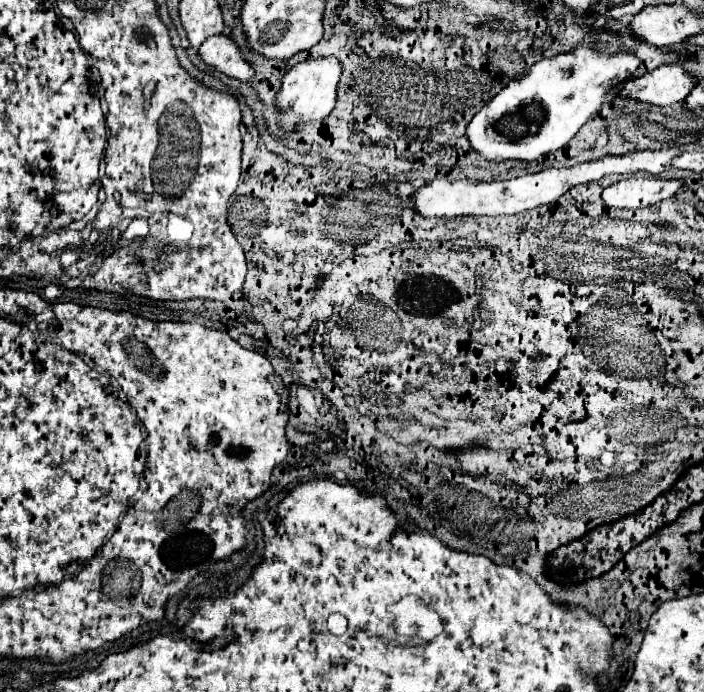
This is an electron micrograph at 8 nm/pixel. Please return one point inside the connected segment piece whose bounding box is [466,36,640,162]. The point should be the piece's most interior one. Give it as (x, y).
(541, 112)

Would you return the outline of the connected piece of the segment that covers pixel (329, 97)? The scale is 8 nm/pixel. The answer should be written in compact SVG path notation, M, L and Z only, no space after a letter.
M320 58L320 60L298 62L284 74L282 86L274 96L274 106L282 110L282 116L278 120L278 126L282 128L282 132L286 134L296 132L300 124L316 122L330 114L330 110L336 104L336 88L338 88L340 72L342 68L336 58L326 58L326 60Z

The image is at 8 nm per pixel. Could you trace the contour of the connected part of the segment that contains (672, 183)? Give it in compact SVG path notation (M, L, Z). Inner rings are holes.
M634 176L620 180L612 186L608 186L602 192L602 202L608 208L620 208L620 210L636 210L644 206L652 206L660 200L666 200L674 196L682 188L680 180L664 180L654 176Z

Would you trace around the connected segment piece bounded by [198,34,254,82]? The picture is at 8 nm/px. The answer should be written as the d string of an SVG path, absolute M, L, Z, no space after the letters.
M220 34L220 36L208 38L198 48L198 56L204 64L226 74L228 78L248 82L254 76L254 68L248 62L244 62L244 58L240 56L240 50L234 46L232 38L228 36Z

